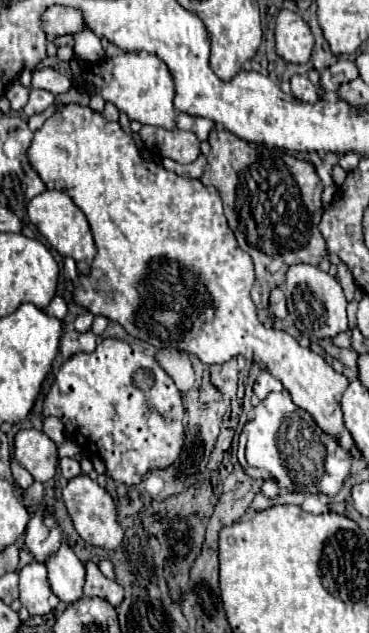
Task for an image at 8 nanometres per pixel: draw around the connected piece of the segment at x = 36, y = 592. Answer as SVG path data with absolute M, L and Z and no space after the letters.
M37 561L19 571L19 591L19 601L31 615L51 613L59 603L47 581L47 567Z

